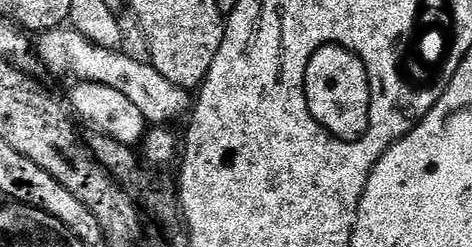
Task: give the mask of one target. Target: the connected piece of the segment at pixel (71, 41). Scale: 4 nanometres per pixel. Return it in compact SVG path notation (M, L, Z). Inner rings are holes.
M61 27L43 32L36 45L39 64L56 77L72 77L74 81L104 84L123 93L146 117L149 124L166 125L174 123L191 110L194 99L187 88L178 87L167 81L149 62L134 59L123 50L108 50L95 47L84 35L73 27Z

